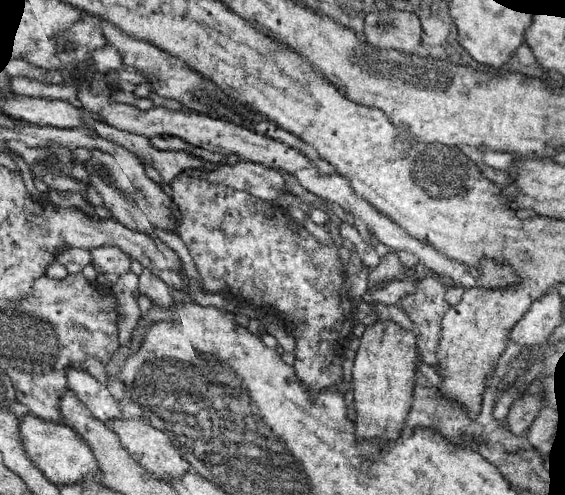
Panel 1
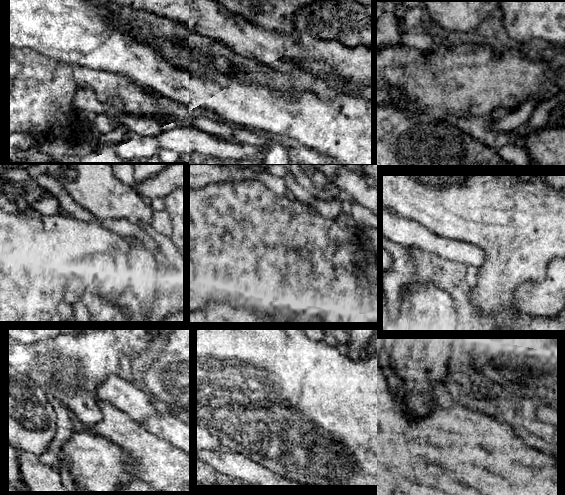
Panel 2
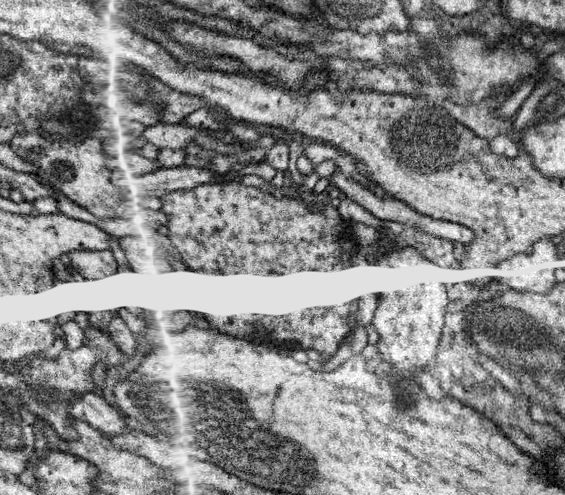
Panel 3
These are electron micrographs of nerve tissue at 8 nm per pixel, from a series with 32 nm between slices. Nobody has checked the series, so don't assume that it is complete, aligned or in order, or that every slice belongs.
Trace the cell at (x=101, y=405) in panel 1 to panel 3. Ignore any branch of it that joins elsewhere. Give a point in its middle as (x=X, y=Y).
(x=91, y=408)

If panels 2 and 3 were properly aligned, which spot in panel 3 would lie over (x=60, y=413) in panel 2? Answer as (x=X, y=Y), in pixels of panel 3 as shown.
(x=38, y=434)

